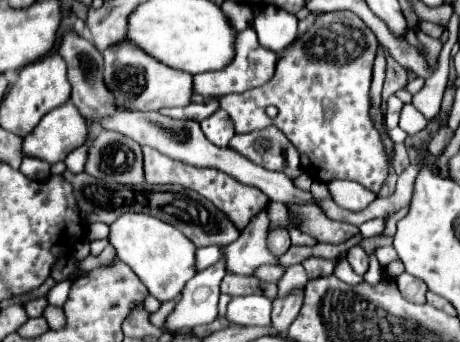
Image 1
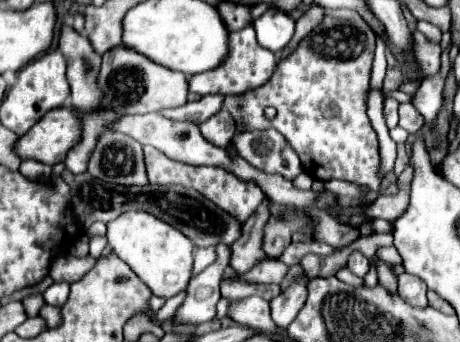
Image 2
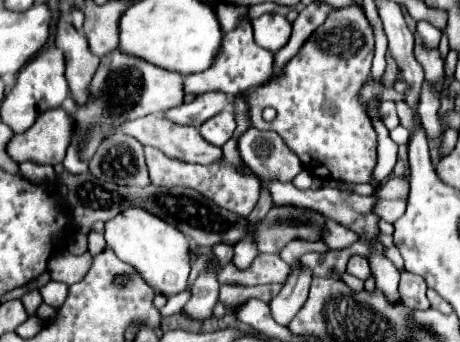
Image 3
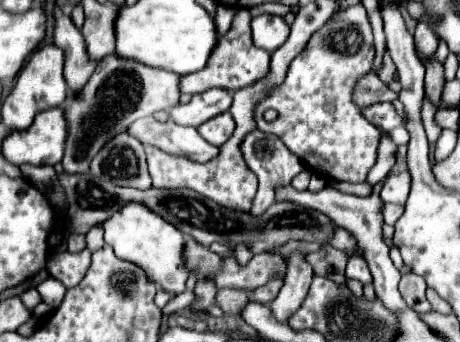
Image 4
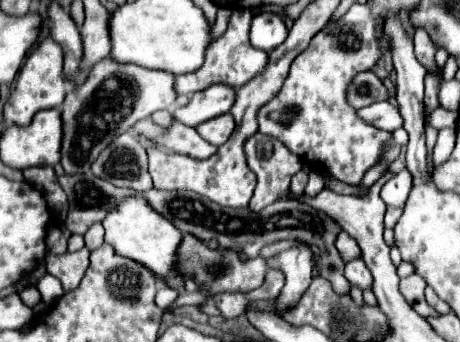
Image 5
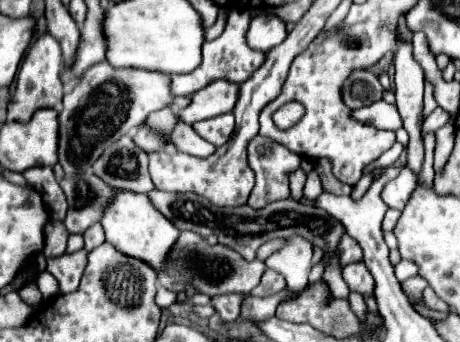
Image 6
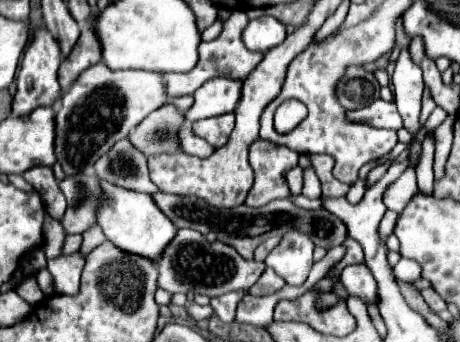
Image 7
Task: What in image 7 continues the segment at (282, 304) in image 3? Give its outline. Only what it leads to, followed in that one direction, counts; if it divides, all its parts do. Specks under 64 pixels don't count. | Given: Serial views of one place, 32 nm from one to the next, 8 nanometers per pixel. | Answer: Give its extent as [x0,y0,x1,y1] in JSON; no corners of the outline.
[266,228,314,286]

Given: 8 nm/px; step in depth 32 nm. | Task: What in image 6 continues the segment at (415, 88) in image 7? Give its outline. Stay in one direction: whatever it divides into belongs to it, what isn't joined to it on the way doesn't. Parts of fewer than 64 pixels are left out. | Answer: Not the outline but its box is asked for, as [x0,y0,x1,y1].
[394,42,424,174]

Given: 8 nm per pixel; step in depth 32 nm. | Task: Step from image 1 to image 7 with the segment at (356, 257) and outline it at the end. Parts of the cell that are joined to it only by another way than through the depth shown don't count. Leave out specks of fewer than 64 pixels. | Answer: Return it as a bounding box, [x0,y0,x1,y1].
[340,264,378,304]

